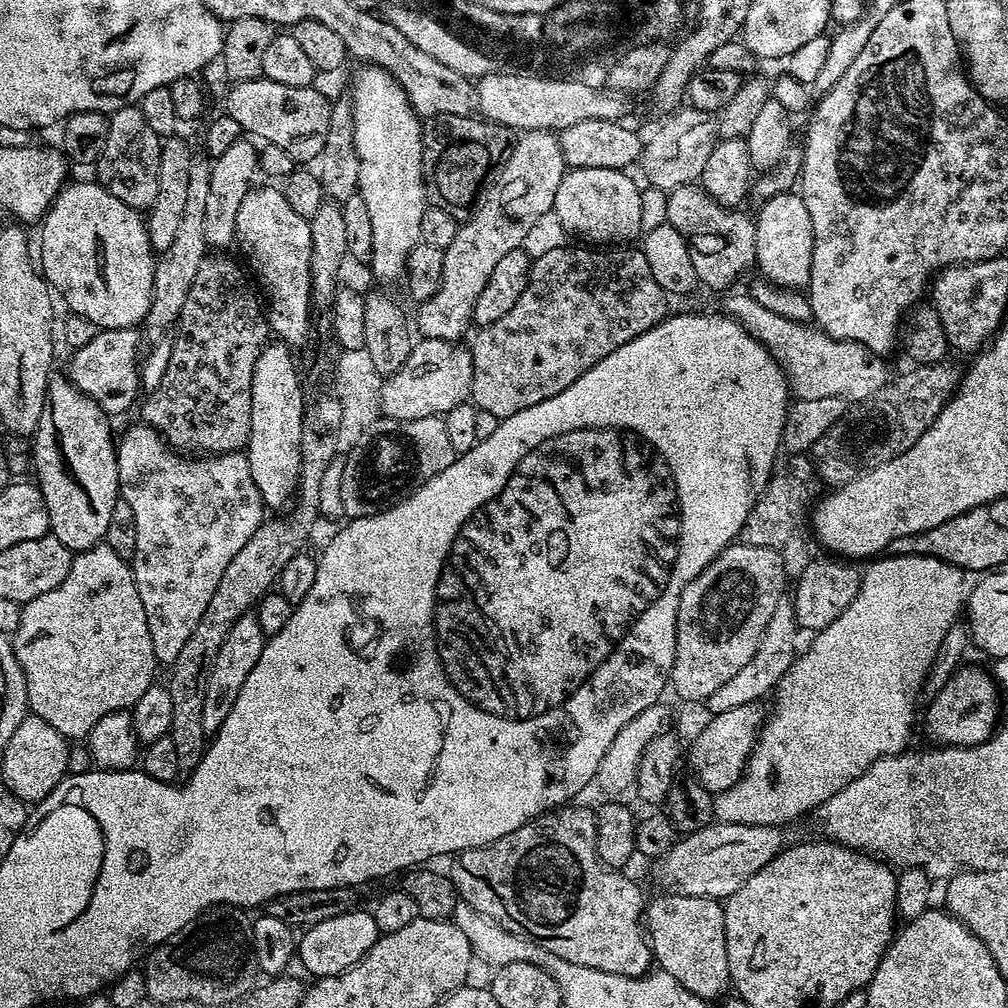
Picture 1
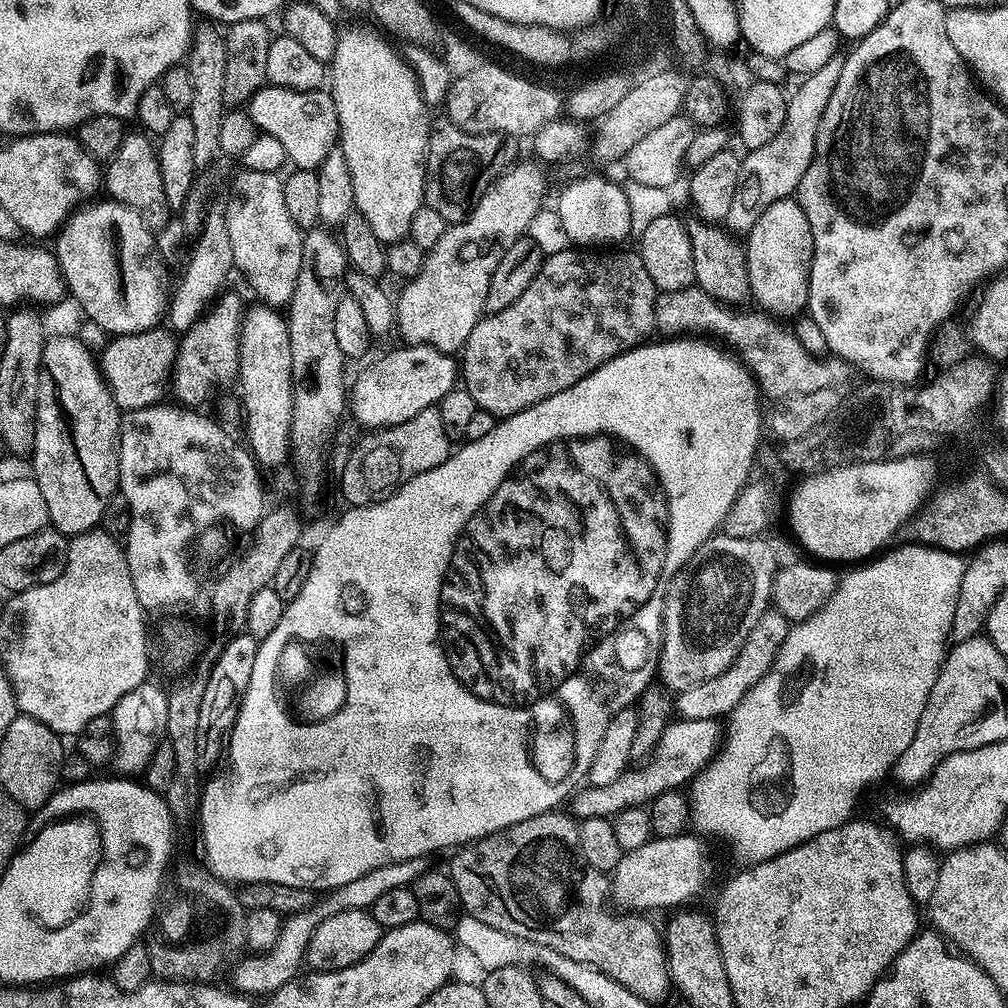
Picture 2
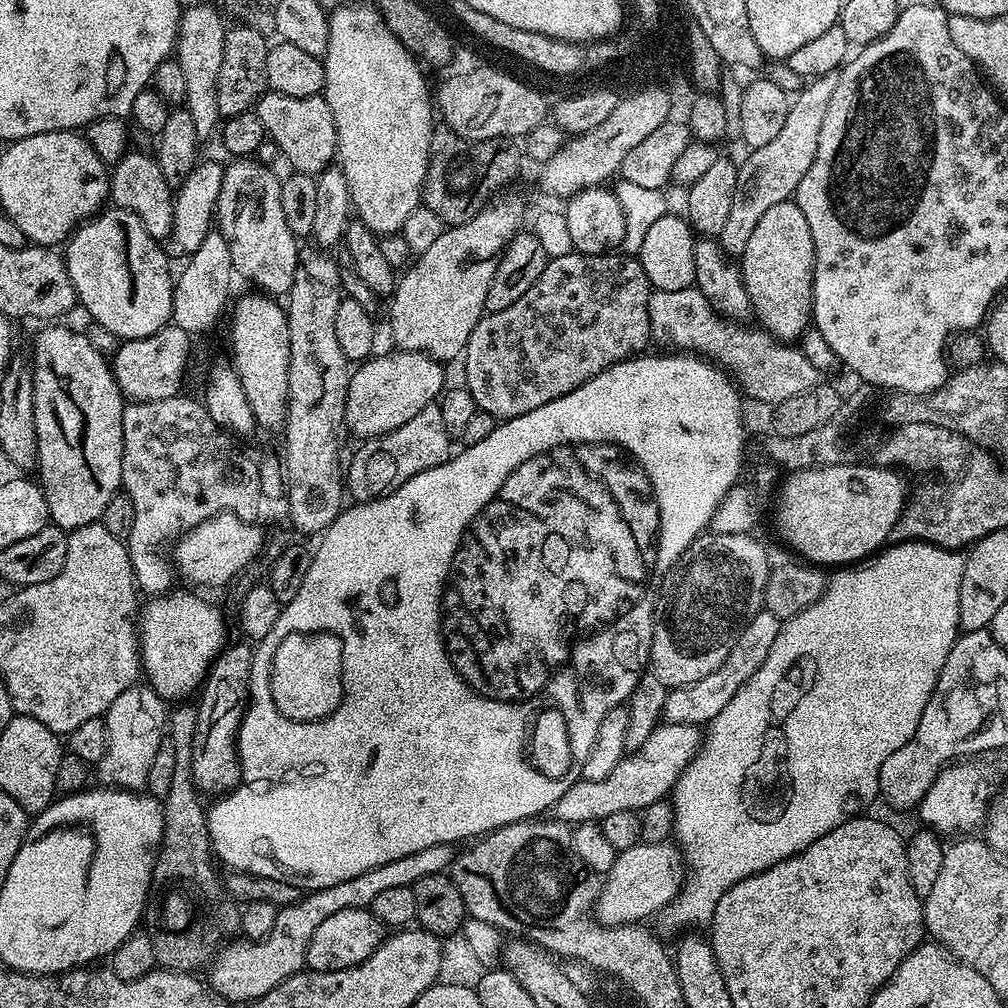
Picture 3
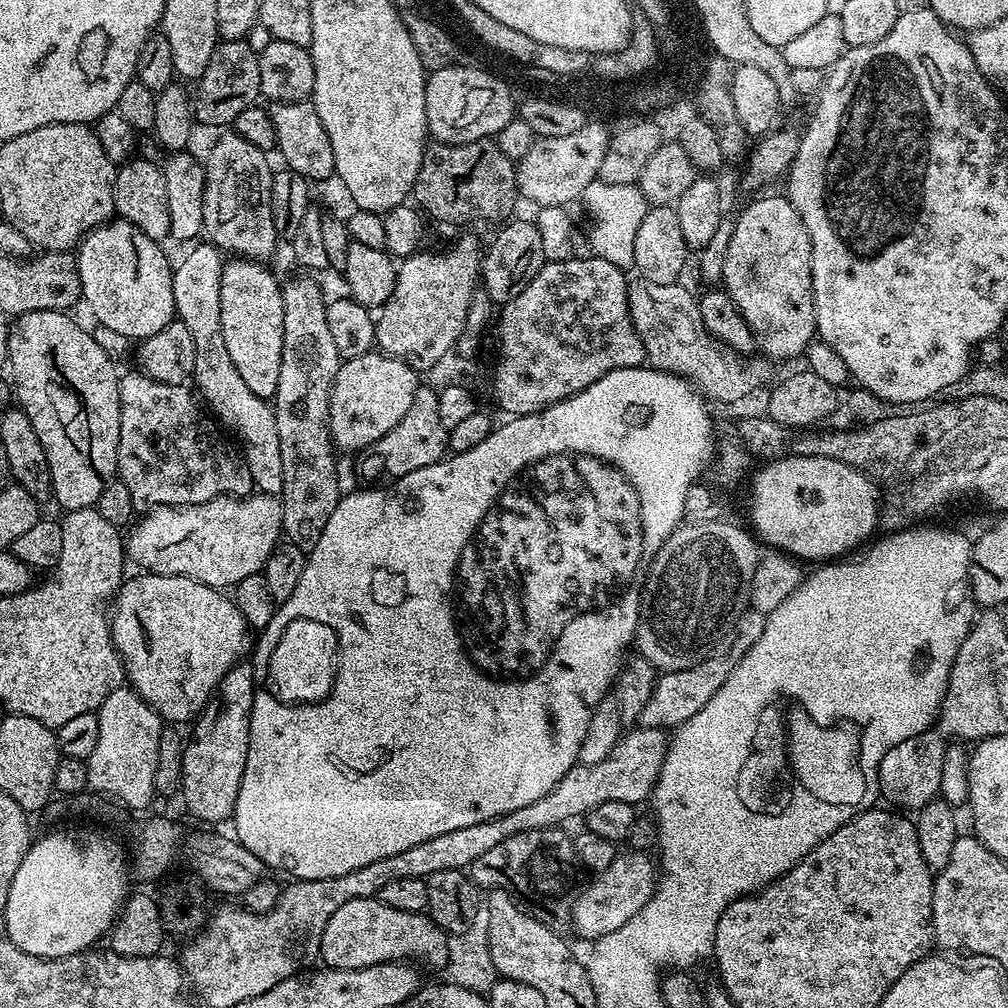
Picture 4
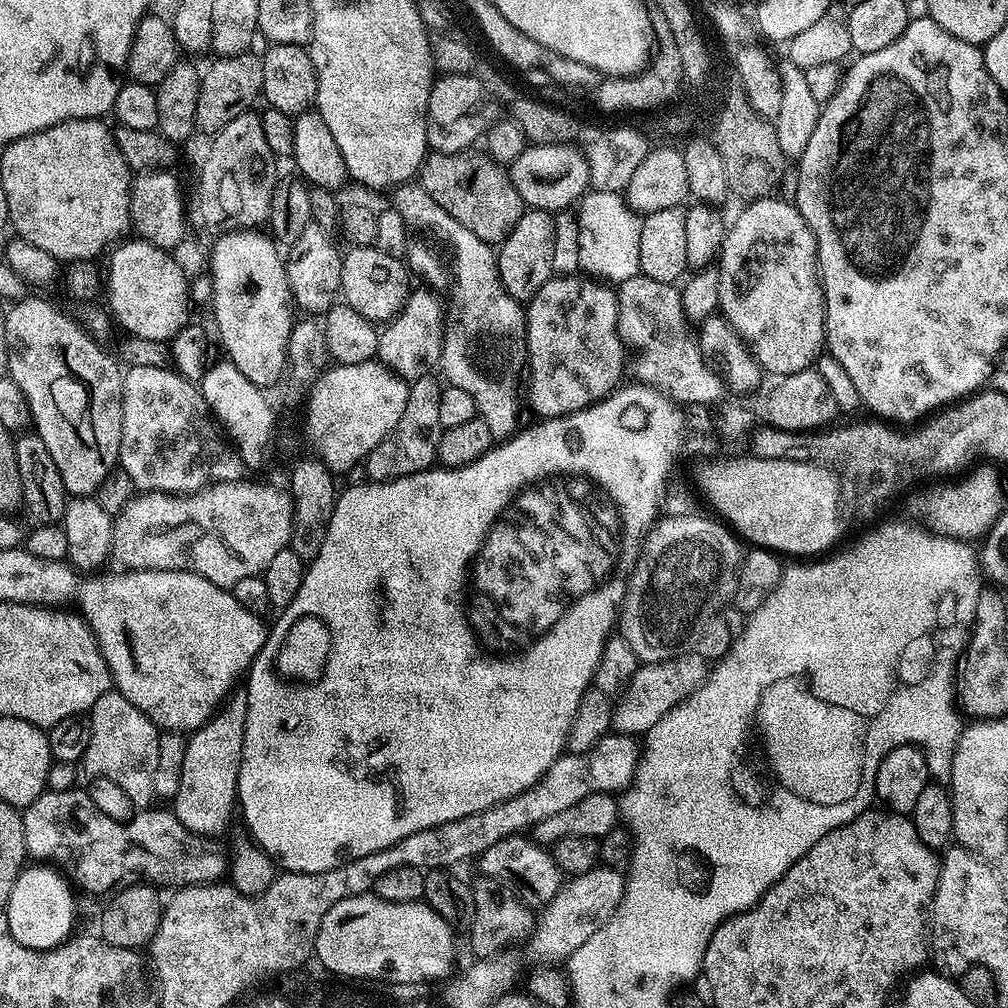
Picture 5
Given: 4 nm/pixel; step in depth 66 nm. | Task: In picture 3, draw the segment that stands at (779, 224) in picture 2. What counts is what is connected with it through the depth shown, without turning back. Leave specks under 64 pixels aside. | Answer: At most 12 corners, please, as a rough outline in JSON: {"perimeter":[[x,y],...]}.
{"perimeter":[[792,200],[758,218],[738,263],[781,342],[812,320],[814,238]]}

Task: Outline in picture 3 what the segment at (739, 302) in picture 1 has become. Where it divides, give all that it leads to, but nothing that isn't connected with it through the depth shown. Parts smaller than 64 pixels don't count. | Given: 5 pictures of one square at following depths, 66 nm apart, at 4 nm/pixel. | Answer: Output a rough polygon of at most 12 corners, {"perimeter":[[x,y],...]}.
{"perimeter":[[653,291],[652,340],[775,406],[821,383],[799,347],[724,319],[706,294]]}

